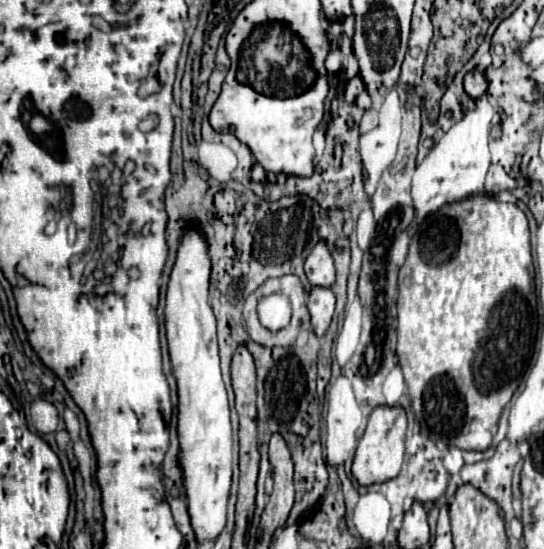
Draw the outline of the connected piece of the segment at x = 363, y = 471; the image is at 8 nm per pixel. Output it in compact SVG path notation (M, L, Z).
M377 407L367 423L363 437L359 439L357 453L353 459L351 473L359 485L385 483L399 475L403 453L405 453L405 431L407 431L407 415L401 407Z

